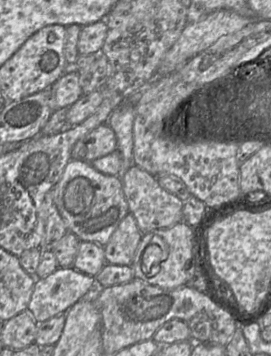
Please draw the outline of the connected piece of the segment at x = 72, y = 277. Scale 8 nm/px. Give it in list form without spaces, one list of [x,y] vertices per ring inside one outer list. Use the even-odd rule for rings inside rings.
[[[58,267],[53,273],[36,278],[27,311],[37,323],[65,313],[78,300],[96,290],[97,279],[74,267]]]

